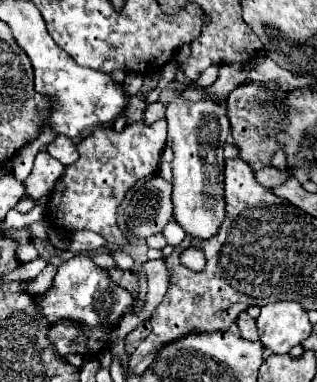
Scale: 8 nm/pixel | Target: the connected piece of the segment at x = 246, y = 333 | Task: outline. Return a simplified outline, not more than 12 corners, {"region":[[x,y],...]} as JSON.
{"region":[[242,312],[236,320],[240,336],[258,340],[256,320]]}

